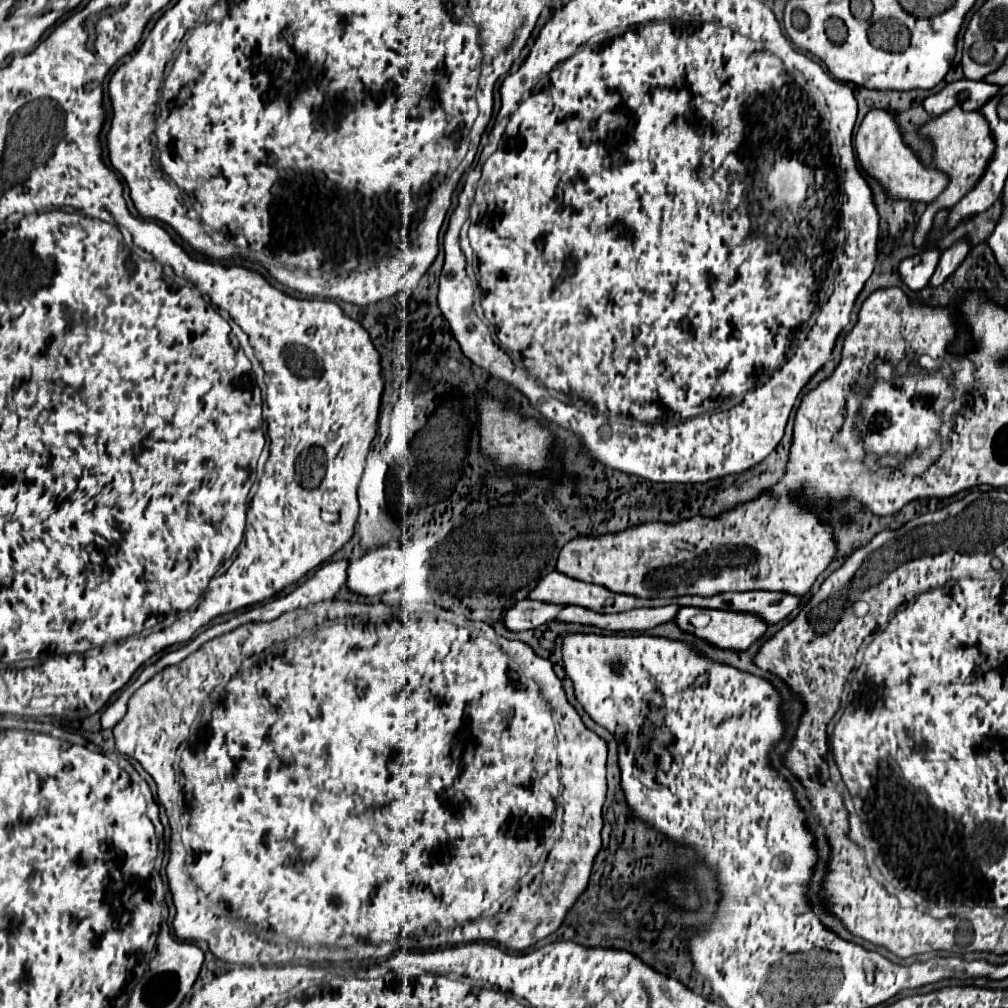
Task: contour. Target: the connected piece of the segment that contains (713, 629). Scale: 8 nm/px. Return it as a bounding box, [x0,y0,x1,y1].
[675,607,767,649]

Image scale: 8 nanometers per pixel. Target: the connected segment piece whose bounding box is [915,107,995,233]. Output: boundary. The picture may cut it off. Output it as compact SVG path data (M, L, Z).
M955 107L941 117L933 117L921 129L921 133L933 139L933 143L935 143L933 163L937 169L945 171L951 177L951 183L933 203L927 205L915 233L927 233L931 229L935 213L941 207L953 207L955 203L959 203L963 199L963 195L967 195L977 185L979 177L983 177L983 169L987 169L987 161L991 161L991 157L995 153L995 137L991 133L991 127L987 125L987 119L979 111L965 113L959 107Z

